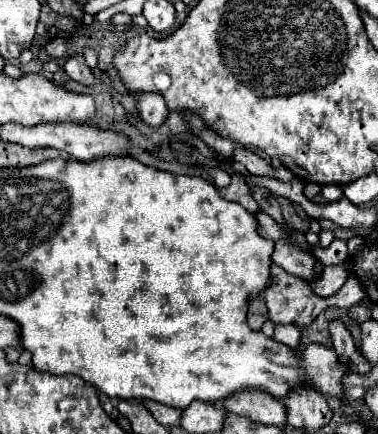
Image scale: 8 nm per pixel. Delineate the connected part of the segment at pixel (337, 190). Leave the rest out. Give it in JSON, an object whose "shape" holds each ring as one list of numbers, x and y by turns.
{"shape":[[323,185,323,197,327,199,327,201,339,201,341,197,343,197,343,187,341,185]]}

